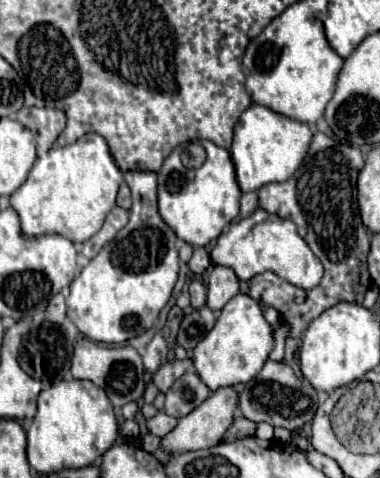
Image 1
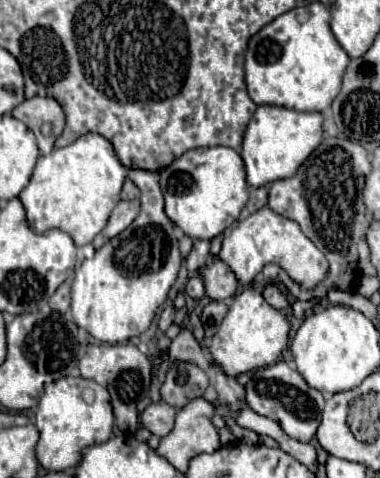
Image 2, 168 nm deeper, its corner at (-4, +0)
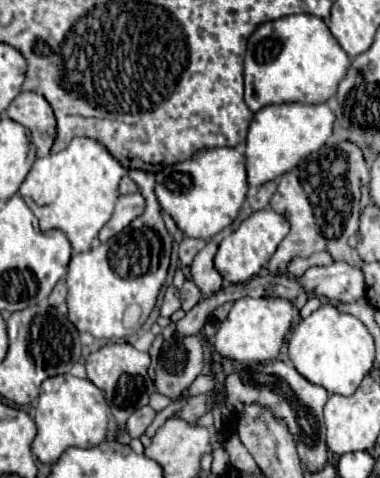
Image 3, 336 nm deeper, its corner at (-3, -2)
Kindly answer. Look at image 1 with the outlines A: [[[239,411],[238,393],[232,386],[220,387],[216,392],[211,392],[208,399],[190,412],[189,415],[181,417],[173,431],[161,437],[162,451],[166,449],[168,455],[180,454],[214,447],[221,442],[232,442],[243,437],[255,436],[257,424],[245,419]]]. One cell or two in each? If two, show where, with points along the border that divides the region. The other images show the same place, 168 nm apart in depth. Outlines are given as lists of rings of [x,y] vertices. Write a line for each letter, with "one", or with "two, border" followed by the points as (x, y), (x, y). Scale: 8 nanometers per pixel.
A: two, border (239, 412), (234, 416), (231, 424), (221, 436), (221, 441)

